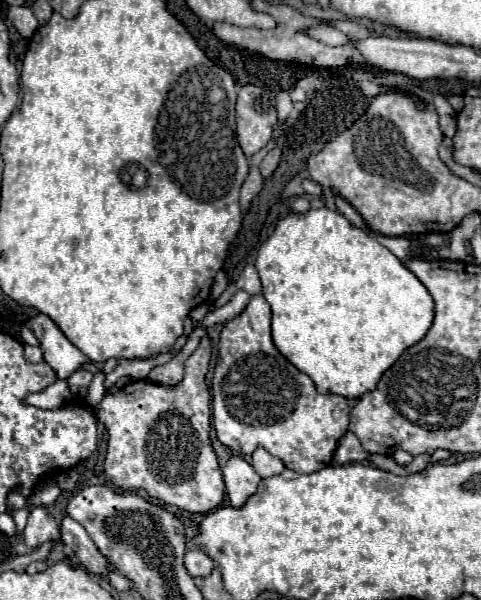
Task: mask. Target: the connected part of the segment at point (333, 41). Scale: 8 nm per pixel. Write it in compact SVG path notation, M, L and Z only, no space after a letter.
M316 26L312 30L308 30L308 34L312 34L312 38L328 44L328 46L338 46L338 44L344 44L346 38L344 34L340 34L338 30L330 28L330 26Z

